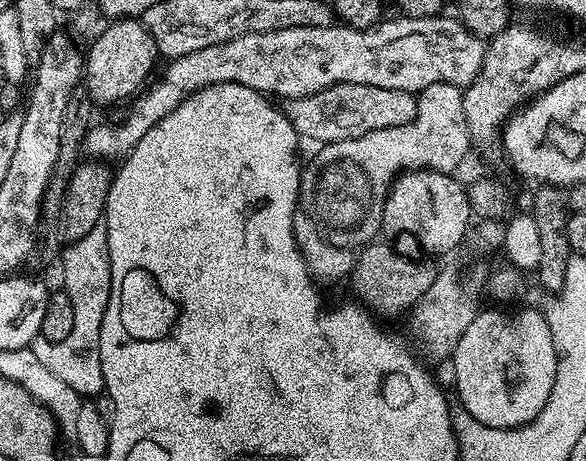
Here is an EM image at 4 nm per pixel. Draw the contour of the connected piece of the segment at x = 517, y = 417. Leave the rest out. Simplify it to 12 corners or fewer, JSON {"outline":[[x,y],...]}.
{"outline":[[479,310],[452,356],[461,410],[522,427],[556,381],[545,314]]}

